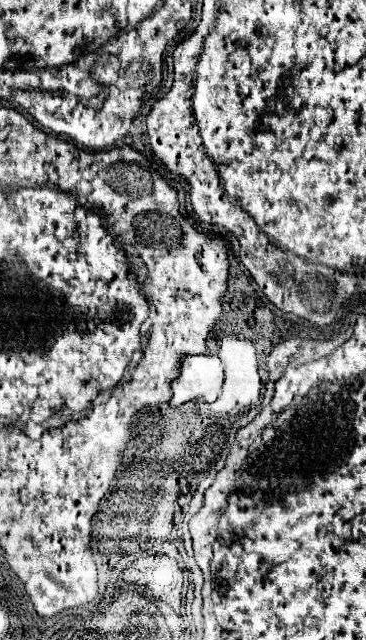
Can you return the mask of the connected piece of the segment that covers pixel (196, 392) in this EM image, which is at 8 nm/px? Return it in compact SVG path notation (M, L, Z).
M190 355L182 359L180 375L174 379L172 387L178 387L170 399L172 407L204 397L214 401L220 395L224 383L224 367L216 355Z

